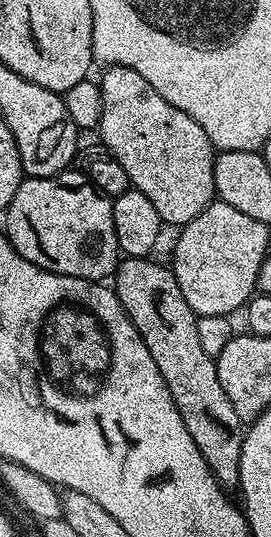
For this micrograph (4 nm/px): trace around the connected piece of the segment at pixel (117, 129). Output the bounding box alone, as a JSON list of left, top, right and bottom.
[97,66,217,225]

